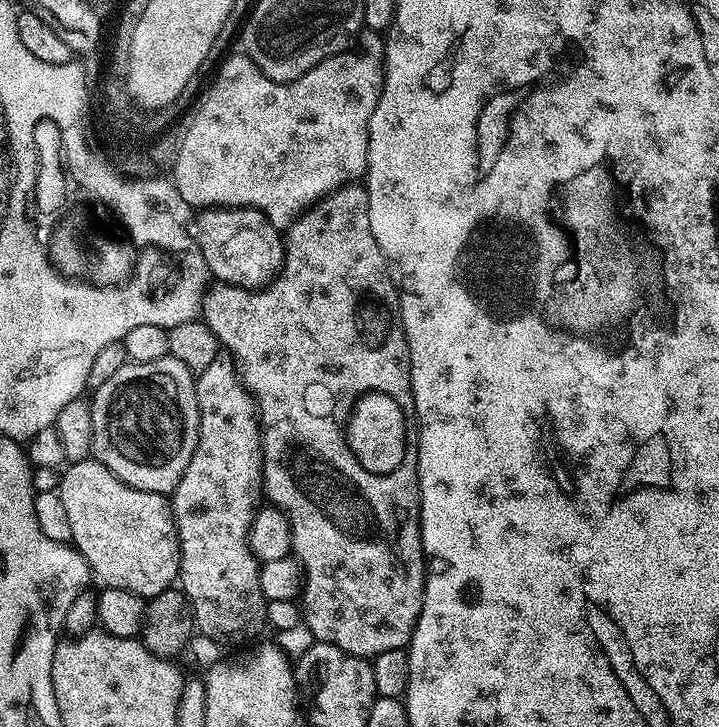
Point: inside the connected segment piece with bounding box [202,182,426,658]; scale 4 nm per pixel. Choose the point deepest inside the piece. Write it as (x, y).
(322, 351)

